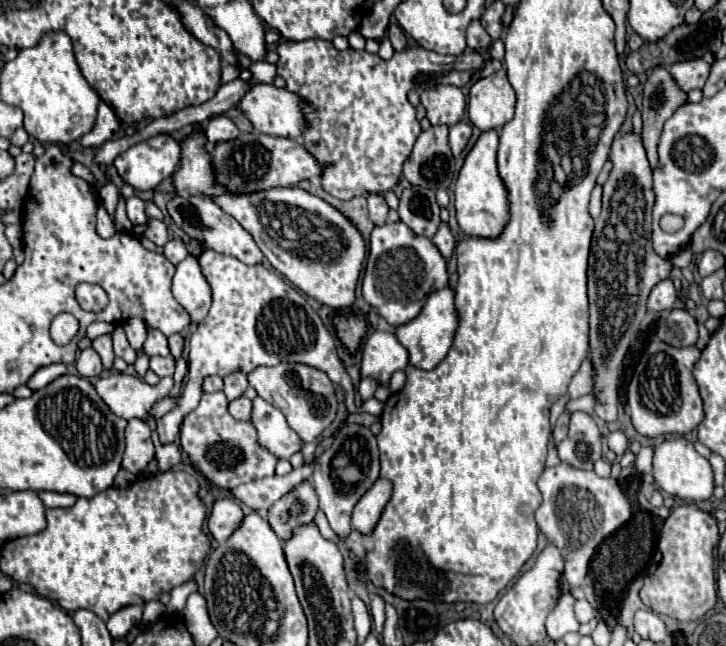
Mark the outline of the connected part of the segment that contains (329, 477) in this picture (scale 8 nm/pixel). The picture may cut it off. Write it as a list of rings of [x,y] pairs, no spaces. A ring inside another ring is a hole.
[[[357,423],[343,425],[337,431],[331,447],[319,455],[313,471],[319,507],[325,511],[329,525],[337,535],[341,537],[349,535],[351,511],[355,503],[361,499],[361,495],[377,481],[377,477],[379,477],[379,449],[377,449],[375,435],[371,433],[369,427]]]

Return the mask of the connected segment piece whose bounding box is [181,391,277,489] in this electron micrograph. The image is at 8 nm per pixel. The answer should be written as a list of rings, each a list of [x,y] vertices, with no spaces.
[[[221,391],[203,393],[203,397],[199,401],[199,407],[185,417],[185,421],[181,425],[181,445],[183,445],[185,453],[189,455],[189,459],[199,463],[201,471],[211,479],[211,483],[215,483],[221,489],[235,489],[241,483],[273,475],[275,465],[277,465],[277,459],[269,451],[265,451],[263,447],[257,445],[255,427],[249,421],[235,421],[229,415],[229,411],[227,411],[227,397]]]

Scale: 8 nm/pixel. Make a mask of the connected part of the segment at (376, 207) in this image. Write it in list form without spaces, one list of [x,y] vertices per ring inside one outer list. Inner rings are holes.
[[[369,195],[369,217],[375,225],[385,225],[387,223],[387,203],[383,199],[383,195]]]

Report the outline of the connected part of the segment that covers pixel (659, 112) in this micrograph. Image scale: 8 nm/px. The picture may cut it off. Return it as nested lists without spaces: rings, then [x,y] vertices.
[[[657,65],[649,71],[647,83],[643,85],[643,145],[651,167],[657,165],[657,143],[663,131],[663,123],[687,101],[687,93],[675,85],[669,69]]]

